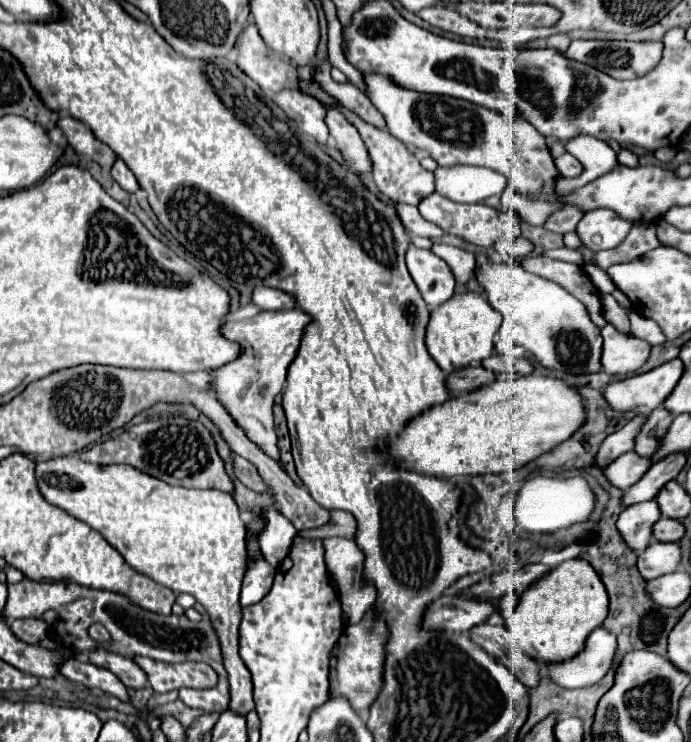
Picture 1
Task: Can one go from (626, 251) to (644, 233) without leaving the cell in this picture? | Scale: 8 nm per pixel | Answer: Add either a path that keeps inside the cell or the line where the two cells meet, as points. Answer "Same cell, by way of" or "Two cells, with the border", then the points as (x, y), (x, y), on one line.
Same cell, by way of (630, 238)

